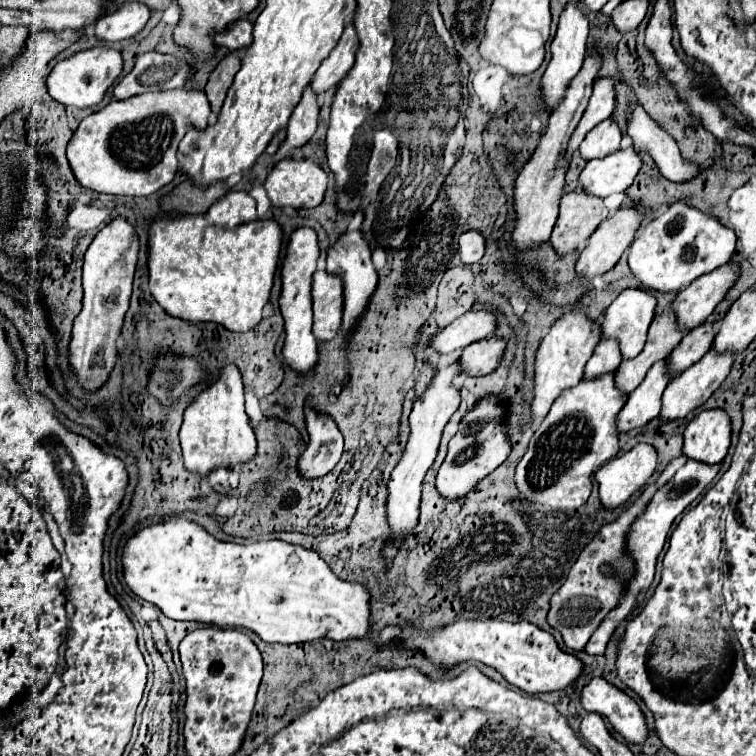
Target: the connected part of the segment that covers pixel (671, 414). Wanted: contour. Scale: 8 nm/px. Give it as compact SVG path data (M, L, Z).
M709 349L695 365L691 365L689 369L685 369L683 373L679 373L665 389L663 393L663 409L661 409L661 417L663 421L673 421L673 419L683 419L689 411L701 407L711 395L713 391L725 381L725 377L731 371L731 365L735 361L735 353L733 351L713 351Z

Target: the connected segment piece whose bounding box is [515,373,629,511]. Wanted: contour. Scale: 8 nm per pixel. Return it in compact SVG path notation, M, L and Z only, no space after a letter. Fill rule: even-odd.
M615 373L609 375L601 375L597 379L581 379L579 385L563 391L551 411L547 413L547 417L543 419L543 423L539 425L539 429L533 433L527 453L523 455L523 459L517 465L517 473L515 473L515 481L517 487L523 495L527 495L529 499L533 499L535 503L547 505L551 509L577 509L581 507L589 495L591 495L591 477L593 473L607 461L611 461L617 453L619 453L619 443L617 443L617 415L623 409L623 405L627 403L627 393L623 393L621 389L617 389L615 385Z

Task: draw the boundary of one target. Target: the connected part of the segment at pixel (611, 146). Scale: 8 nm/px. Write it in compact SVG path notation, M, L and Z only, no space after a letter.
M609 117L587 133L583 143L579 145L579 153L587 161L599 159L603 155L609 155L611 151L617 151L619 143L621 143L621 137L623 135L621 135L621 129L619 129L617 121Z

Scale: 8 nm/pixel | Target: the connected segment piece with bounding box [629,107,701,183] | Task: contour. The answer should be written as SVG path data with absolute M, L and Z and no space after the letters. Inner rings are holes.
M635 107L629 117L629 137L633 139L635 149L647 151L655 159L659 171L673 183L685 183L699 175L701 169L697 163L689 163L681 157L677 141L663 131L643 107Z

